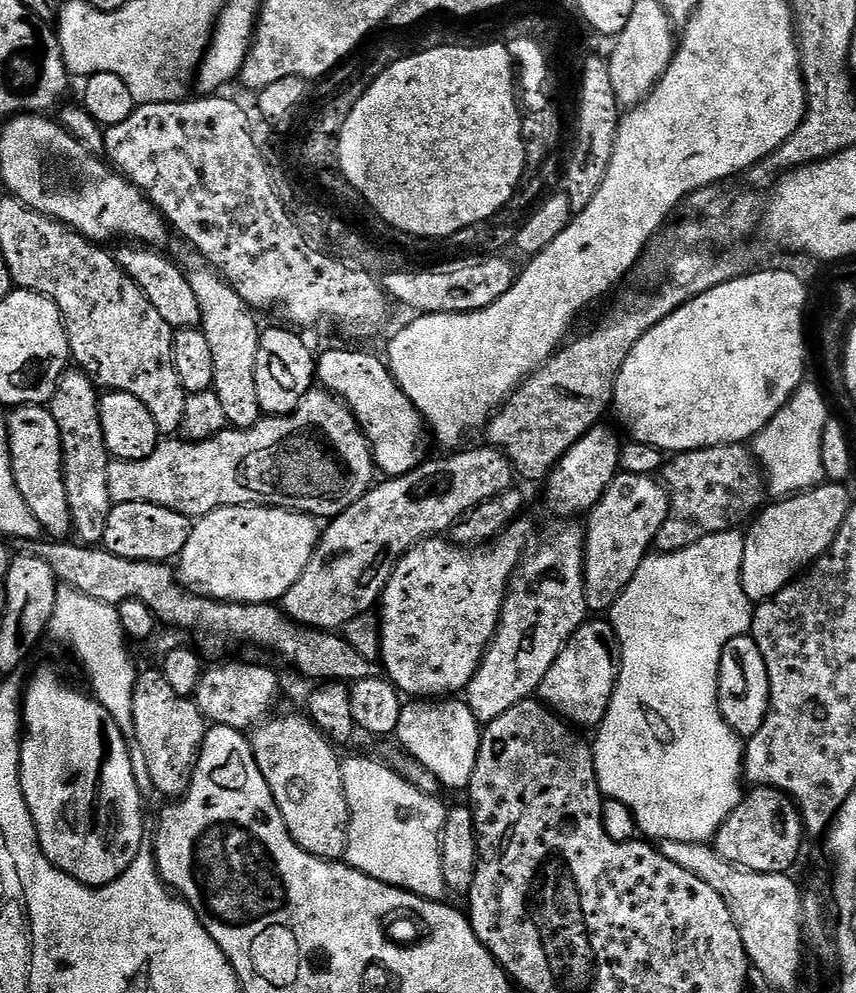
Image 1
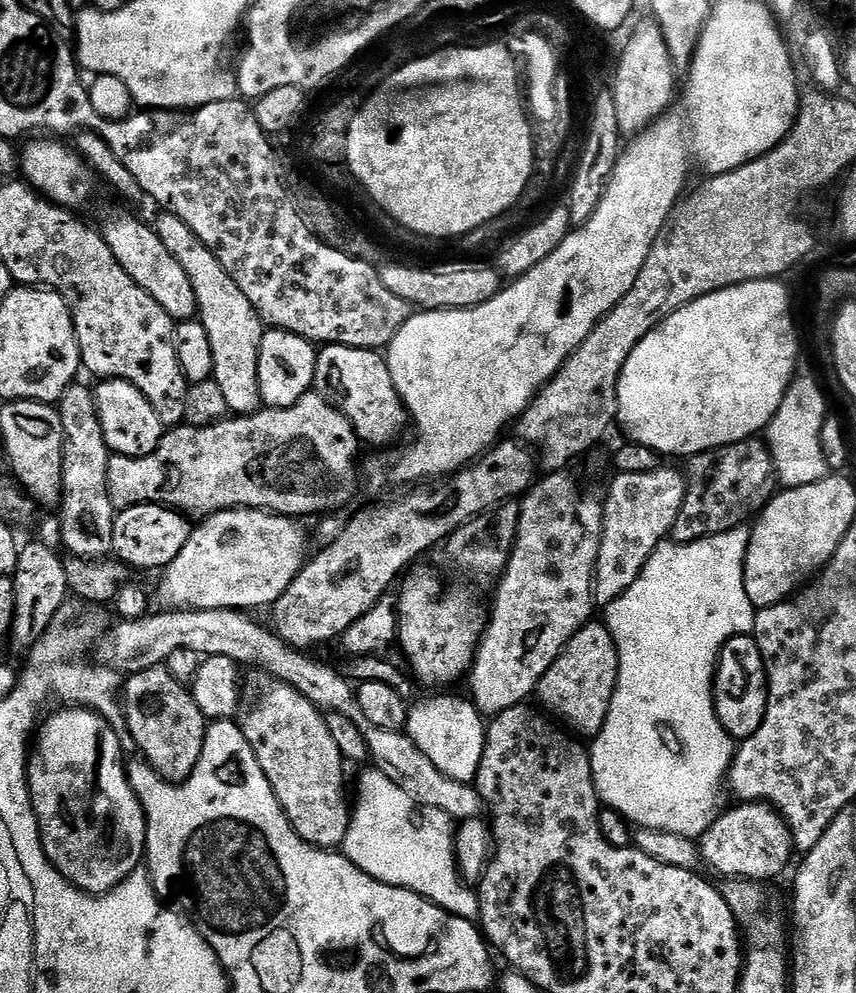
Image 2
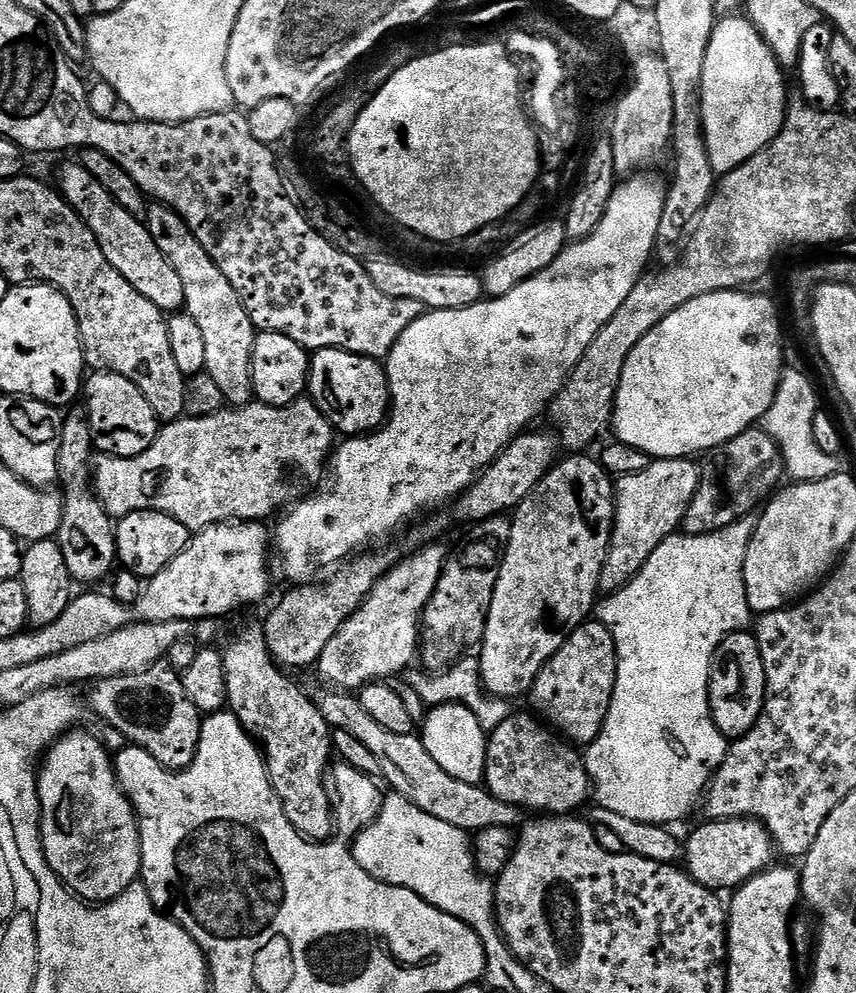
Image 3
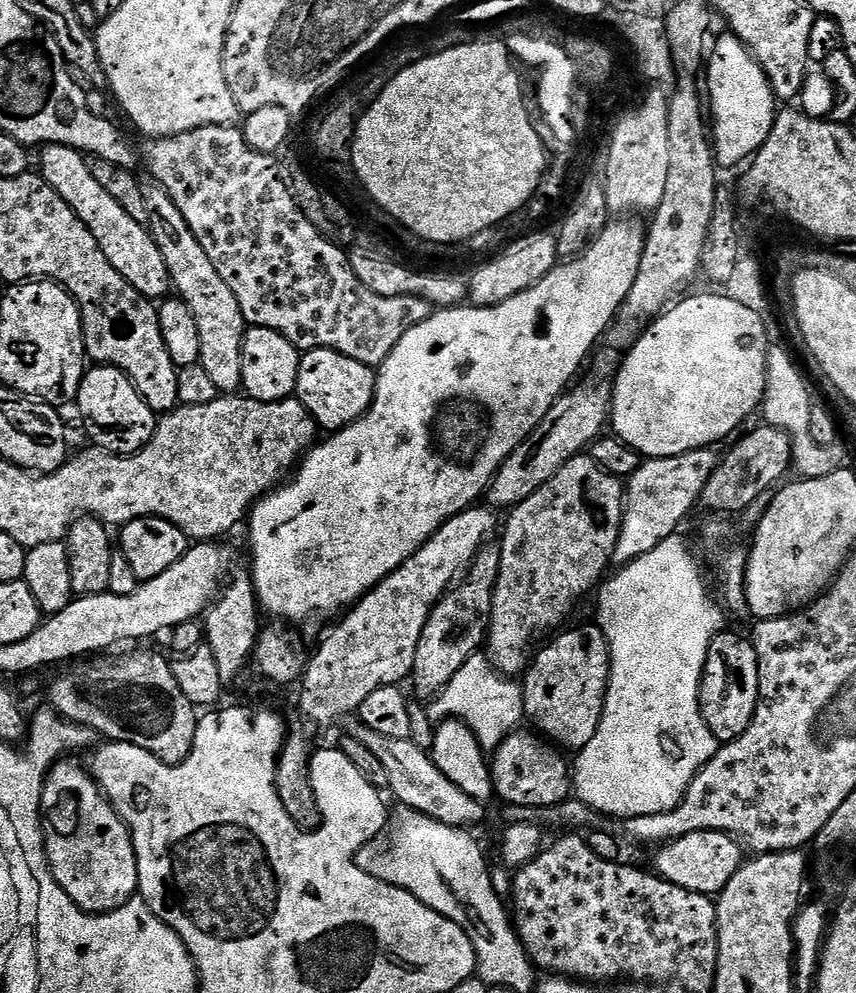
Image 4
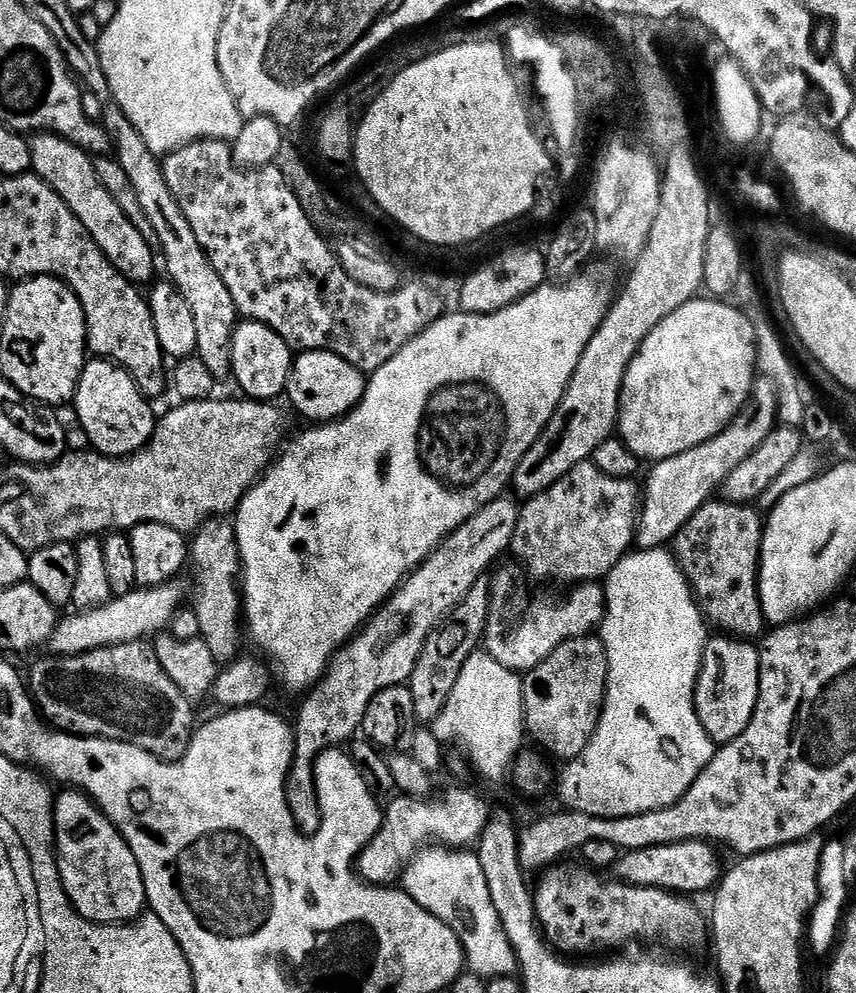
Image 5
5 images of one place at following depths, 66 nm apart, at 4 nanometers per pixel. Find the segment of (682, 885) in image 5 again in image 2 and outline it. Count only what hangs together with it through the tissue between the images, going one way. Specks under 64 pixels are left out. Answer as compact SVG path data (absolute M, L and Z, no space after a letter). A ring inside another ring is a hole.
M740 802L732 808L721 811L716 821L707 828L703 836L698 840L698 856L708 868L713 868L720 878L730 880L751 880L753 882L765 882L780 876L788 868L788 863L794 857L794 845L788 824L780 816L780 813L771 804L763 802Z

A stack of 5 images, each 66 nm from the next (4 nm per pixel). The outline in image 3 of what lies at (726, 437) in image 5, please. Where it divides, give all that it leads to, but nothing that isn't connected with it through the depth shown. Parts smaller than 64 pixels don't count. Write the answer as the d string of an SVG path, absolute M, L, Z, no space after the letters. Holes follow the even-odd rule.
M653 459L638 474L621 476L615 481L616 517L612 527L610 546L606 562L600 575L600 592L611 594L625 588L646 566L650 554L668 536L677 535L684 523L688 504L700 485L701 469L695 468L691 459L657 460Z

